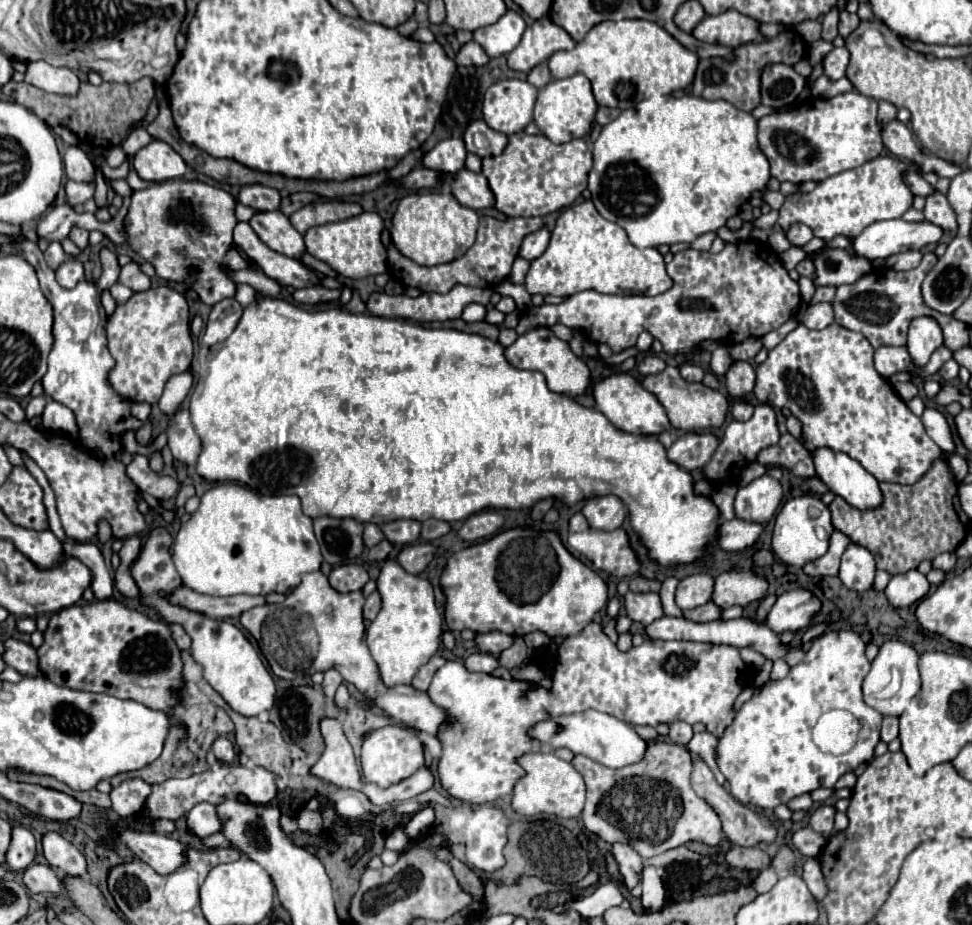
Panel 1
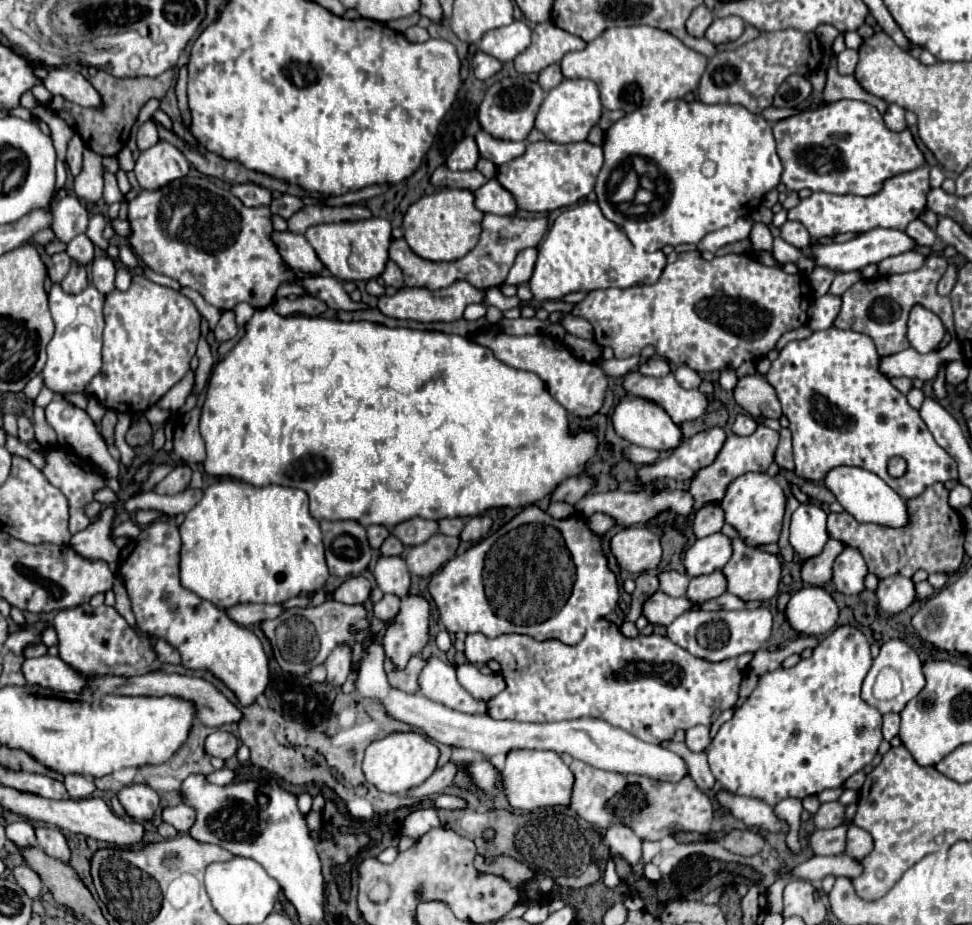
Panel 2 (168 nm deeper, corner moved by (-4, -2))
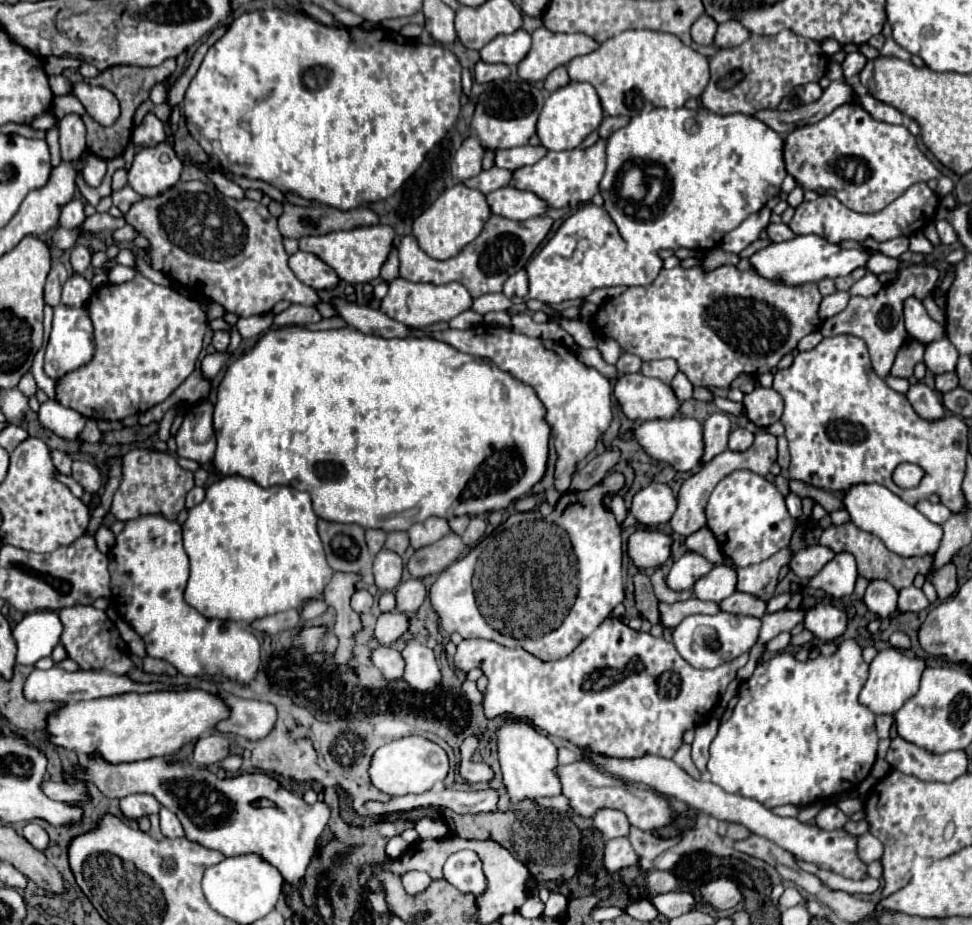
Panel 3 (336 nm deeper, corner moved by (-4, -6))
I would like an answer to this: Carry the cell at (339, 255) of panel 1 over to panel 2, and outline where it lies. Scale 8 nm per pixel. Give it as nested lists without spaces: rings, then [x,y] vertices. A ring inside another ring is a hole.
[[[368,218],[356,222],[320,224],[304,232],[306,240],[316,250],[320,262],[340,280],[372,280],[378,278],[388,262],[388,246],[392,240],[390,222],[384,218]]]

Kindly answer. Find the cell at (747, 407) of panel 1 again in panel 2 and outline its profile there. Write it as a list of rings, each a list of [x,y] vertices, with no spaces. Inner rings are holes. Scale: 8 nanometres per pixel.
[[[738,414],[732,430],[734,430],[734,434],[746,436],[746,434],[752,434],[752,432],[756,430],[756,426],[758,426],[758,422],[756,422],[752,416],[748,416],[748,414]]]

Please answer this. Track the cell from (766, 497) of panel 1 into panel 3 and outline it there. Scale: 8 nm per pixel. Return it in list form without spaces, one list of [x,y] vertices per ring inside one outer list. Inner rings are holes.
[[[746,470],[732,472],[714,488],[706,506],[706,518],[722,554],[740,568],[770,558],[788,546],[794,534],[794,520],[788,514],[784,496],[764,476]]]

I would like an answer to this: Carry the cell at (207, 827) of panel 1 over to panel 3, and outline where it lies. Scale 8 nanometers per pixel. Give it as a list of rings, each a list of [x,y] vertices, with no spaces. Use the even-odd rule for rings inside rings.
[[[160,808],[160,828],[162,828],[162,834],[164,834],[166,838],[184,836],[184,830],[182,830],[180,820],[178,820],[176,814],[172,814],[168,808]]]

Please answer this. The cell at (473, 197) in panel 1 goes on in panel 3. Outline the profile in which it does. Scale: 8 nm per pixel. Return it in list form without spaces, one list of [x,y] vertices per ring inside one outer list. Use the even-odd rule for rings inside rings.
[[[500,188],[490,194],[486,194],[488,204],[494,214],[510,218],[510,220],[528,220],[542,216],[550,210],[546,200],[536,196],[534,192],[518,190],[518,188]]]

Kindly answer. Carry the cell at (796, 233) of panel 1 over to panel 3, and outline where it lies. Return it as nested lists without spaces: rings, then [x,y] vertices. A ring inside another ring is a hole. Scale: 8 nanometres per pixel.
[[[768,224],[768,238],[772,240],[772,242],[784,242],[784,240],[790,240],[790,238],[794,238],[796,234],[786,226],[786,224]]]

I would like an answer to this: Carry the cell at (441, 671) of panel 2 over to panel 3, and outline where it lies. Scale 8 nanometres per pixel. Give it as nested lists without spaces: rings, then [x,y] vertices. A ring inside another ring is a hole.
[[[416,638],[406,640],[402,648],[402,660],[406,664],[404,680],[414,688],[414,690],[432,690],[440,682],[440,668],[434,658],[434,652],[420,644]]]

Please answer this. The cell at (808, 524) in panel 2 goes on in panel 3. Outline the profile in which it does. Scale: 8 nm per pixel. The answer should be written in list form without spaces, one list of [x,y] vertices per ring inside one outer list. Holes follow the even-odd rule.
[[[790,492],[790,494],[786,496],[786,506],[788,506],[788,512],[790,512],[794,518],[802,514],[802,500],[800,500],[794,492]]]

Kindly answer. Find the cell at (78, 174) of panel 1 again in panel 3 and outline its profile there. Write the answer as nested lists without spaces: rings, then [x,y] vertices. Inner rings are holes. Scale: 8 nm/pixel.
[[[68,114],[60,120],[62,160],[78,160],[86,150],[86,128],[78,114]]]

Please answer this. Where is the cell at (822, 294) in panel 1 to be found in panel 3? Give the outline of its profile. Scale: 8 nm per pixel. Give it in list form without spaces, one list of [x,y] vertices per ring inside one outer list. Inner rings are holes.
[[[856,268],[854,272],[850,272],[850,274],[844,276],[844,278],[836,278],[836,288],[838,288],[838,290],[850,290],[852,284],[854,284],[856,280],[860,280],[864,274],[866,274],[866,268]]]

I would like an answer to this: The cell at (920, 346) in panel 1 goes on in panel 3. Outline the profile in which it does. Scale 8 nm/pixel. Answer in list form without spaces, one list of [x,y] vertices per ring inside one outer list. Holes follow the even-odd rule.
[[[918,298],[904,300],[904,318],[906,318],[908,334],[912,338],[920,340],[922,344],[930,344],[930,342],[942,340],[946,336],[944,326],[928,316],[928,312],[924,310],[924,306]]]

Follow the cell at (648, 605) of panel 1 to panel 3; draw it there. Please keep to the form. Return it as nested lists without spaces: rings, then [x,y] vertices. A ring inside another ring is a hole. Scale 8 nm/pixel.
[[[694,596],[682,602],[674,602],[674,604],[660,604],[662,622],[668,628],[678,626],[686,616],[692,616],[692,614],[718,614],[718,612],[720,612],[718,602],[704,602]]]

